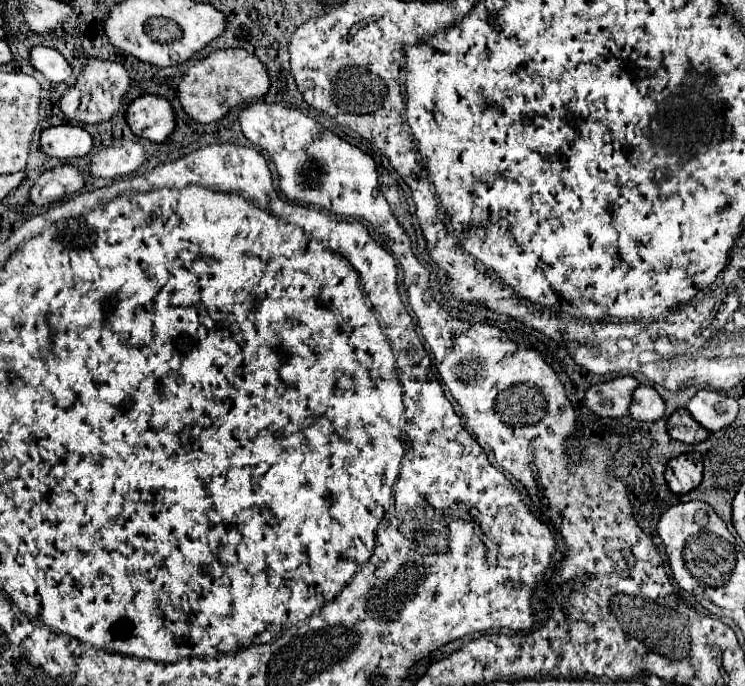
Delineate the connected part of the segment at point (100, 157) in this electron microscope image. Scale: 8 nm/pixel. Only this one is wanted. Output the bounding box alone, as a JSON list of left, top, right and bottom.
[88,141,146,179]

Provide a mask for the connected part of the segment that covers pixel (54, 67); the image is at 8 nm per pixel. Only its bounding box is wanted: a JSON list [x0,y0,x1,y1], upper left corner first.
[30,45,72,83]

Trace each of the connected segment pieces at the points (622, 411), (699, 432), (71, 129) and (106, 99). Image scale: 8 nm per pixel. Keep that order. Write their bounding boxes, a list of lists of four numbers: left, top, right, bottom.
[[586,377,638,417],[668,409,710,445],[40,125,92,159],[60,59,130,123]]

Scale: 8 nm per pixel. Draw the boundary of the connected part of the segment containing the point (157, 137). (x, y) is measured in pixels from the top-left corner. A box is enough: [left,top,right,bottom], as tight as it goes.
[126,95,174,143]

